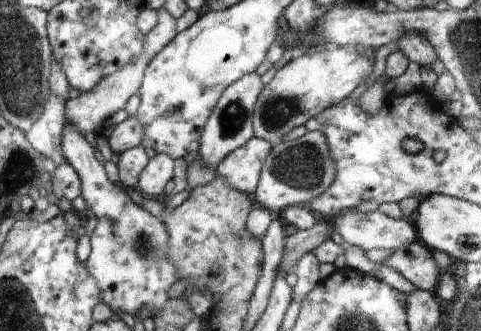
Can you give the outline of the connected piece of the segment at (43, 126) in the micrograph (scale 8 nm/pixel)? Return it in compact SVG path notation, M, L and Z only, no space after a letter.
M51 92L40 118L24 133L27 141L57 168L68 164L61 143L66 122L65 102Z

